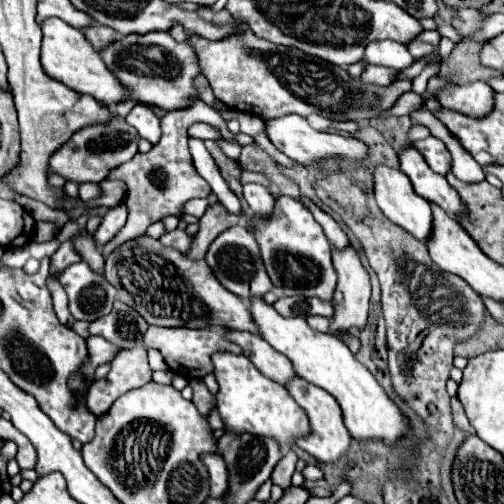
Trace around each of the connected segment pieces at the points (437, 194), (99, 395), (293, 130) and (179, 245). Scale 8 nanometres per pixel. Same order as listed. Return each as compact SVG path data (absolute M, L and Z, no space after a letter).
M408 145L398 157L400 157L400 169L410 177L418 195L428 199L430 203L436 203L436 205L444 207L444 211L448 211L456 217L464 211L464 205L462 205L460 197L448 185L446 177L436 175L428 167L428 163L424 161L424 155L420 151L416 151L416 147Z
M146 347L120 351L110 365L110 373L104 379L98 379L86 395L86 407L96 417L108 413L112 403L124 393L152 381L152 369L148 365Z
M284 115L284 117L276 117L276 119L264 119L264 127L266 127L264 131L266 131L268 139L274 143L274 147L302 165L310 165L312 161L330 159L330 157L344 157L348 161L360 163L362 159L366 159L366 153L368 153L368 149L362 141L358 141L354 137L342 137L342 135L336 135L330 131L326 131L326 133L316 131L300 115Z
M174 229L174 231L168 231L166 235L160 237L160 241L164 245L170 245L170 247L176 247L178 251L182 253L188 253L190 251L190 245L192 245L192 235L188 235L184 229Z

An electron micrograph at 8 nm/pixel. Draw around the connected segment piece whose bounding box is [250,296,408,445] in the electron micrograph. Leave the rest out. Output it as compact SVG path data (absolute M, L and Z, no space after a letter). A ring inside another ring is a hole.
M251 297L250 315L258 327L258 333L264 341L268 341L278 353L286 355L296 371L296 375L304 377L316 387L328 391L340 405L344 425L354 439L382 439L392 445L408 431L408 421L400 415L398 407L388 399L384 389L378 385L374 375L356 361L344 341L332 337L330 333L320 333L310 329L305 317L281 316L262 297Z

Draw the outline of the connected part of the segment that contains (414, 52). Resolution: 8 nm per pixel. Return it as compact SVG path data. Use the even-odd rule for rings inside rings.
M410 43L408 51L414 59L422 59L422 57L428 57L434 51L434 47L428 45L428 43Z

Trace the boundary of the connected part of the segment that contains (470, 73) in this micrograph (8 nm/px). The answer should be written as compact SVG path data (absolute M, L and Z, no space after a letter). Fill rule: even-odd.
M468 37L454 49L452 59L444 61L440 77L452 79L454 83L468 83L468 81L488 81L496 75L496 71L484 67L480 63L480 49L485 43L478 43Z

